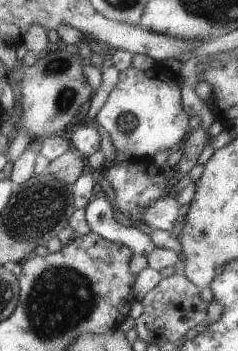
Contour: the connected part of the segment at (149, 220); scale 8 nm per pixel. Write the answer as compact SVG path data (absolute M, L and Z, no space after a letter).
M167 195L149 204L141 212L141 221L154 230L166 230L170 232L176 222L176 217L180 216L180 207L183 202L179 202L173 196Z

